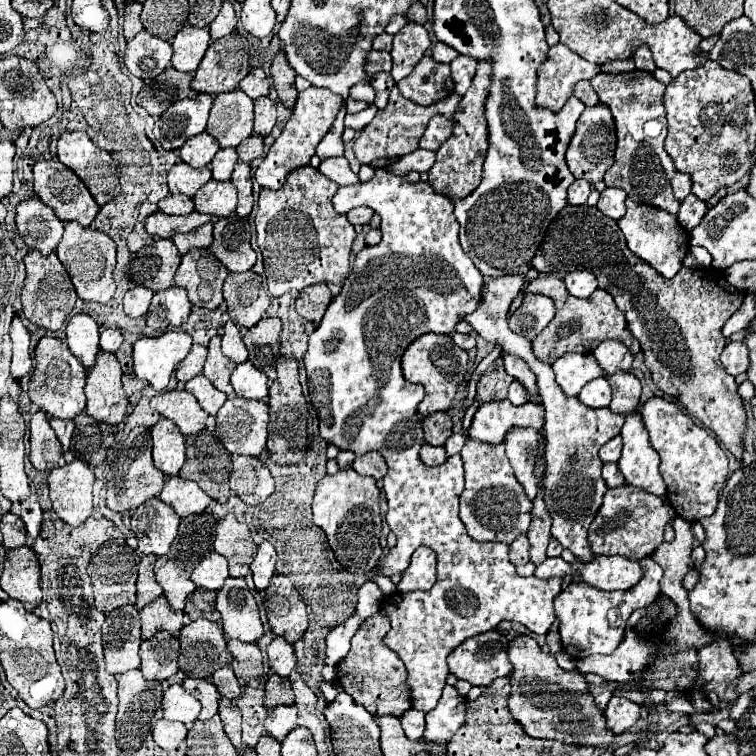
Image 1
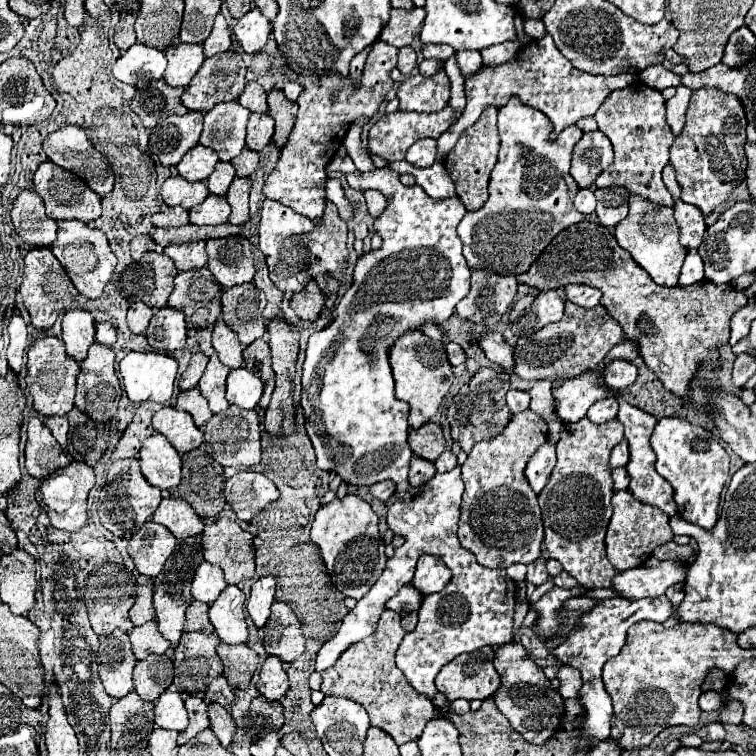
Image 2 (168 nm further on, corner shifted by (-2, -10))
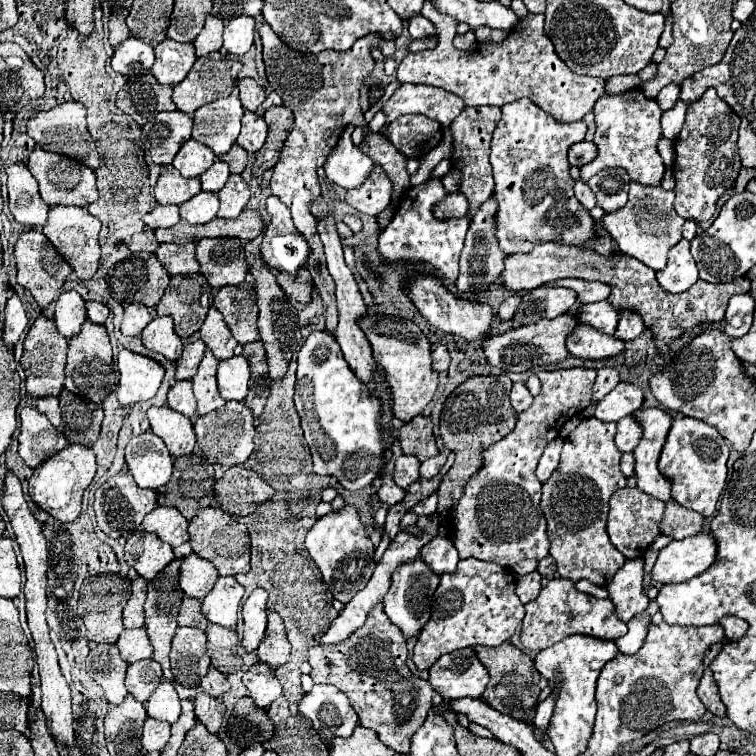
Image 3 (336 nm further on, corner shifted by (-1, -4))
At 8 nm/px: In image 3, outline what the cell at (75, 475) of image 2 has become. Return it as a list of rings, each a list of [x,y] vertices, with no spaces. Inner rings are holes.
[[[67,444],[67,448],[53,454],[47,462],[39,464],[33,470],[33,476],[29,478],[29,496],[41,510],[49,512],[53,518],[61,522],[73,522],[81,512],[81,498],[95,476],[95,468],[97,464],[91,448],[83,444]]]

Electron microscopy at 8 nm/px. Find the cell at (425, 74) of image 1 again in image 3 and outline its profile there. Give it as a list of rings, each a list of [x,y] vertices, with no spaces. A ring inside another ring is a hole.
[[[401,84],[381,110],[387,116],[385,122],[393,122],[403,114],[423,114],[441,122],[447,128],[461,114],[463,108],[463,100],[443,88],[423,84]]]

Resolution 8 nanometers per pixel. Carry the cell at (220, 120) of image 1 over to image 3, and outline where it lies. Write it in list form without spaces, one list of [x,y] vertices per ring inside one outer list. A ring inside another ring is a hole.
[[[227,96],[201,106],[193,114],[193,136],[197,142],[209,146],[215,156],[227,154],[241,130],[243,106],[237,96]]]

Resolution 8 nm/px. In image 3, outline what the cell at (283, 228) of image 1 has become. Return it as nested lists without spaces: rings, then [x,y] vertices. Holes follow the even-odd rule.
[[[277,196],[267,198],[267,210],[271,220],[263,234],[261,256],[275,272],[297,274],[309,256],[309,246],[295,230],[289,208]]]

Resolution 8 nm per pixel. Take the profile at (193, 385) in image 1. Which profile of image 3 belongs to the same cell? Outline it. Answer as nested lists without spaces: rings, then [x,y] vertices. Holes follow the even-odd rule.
[[[183,380],[183,382],[177,382],[175,386],[171,386],[169,390],[169,398],[167,398],[167,404],[169,408],[189,416],[191,420],[195,420],[195,408],[197,408],[197,402],[195,402],[195,396],[193,396],[193,390],[191,390],[191,382],[189,380]]]

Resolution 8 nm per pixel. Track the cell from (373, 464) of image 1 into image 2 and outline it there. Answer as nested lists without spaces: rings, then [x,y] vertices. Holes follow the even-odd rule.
[[[392,480],[376,482],[376,484],[368,486],[368,490],[370,490],[370,494],[372,494],[374,498],[378,498],[378,500],[386,502],[386,500],[390,500],[390,498],[392,498],[392,494],[394,494],[394,482],[392,482]]]

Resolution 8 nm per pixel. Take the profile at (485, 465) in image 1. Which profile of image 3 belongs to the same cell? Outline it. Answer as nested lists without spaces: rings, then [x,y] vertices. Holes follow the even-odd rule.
[[[567,368],[567,370],[553,370],[539,374],[541,380],[541,392],[535,396],[533,404],[517,416],[517,424],[513,432],[491,444],[491,448],[483,450],[483,468],[467,482],[465,494],[461,496],[457,510],[455,510],[455,524],[451,530],[451,538],[455,542],[455,548],[459,550],[459,558],[465,560],[469,556],[485,562],[497,562],[505,568],[511,564],[517,564],[525,558],[547,558],[549,556],[549,538],[547,538],[547,520],[541,512],[541,482],[535,476],[535,468],[539,464],[539,456],[543,454],[545,446],[559,436],[561,426],[577,416],[581,410],[593,404],[593,382],[597,376],[597,370],[591,368]]]

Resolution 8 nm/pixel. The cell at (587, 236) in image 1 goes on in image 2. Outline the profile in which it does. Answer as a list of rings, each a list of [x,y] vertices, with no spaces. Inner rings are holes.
[[[582,220],[574,226],[564,228],[550,244],[548,248],[538,256],[538,260],[530,266],[528,272],[518,276],[518,282],[524,282],[528,286],[534,286],[538,290],[552,290],[562,288],[568,284],[588,284],[602,292],[600,304],[608,308],[610,316],[620,322],[626,336],[638,344],[640,356],[644,358],[646,366],[658,376],[658,380],[664,384],[666,390],[670,390],[674,396],[682,398],[686,404],[692,404],[692,384],[698,378],[700,364],[704,360],[710,360],[714,368],[720,368],[720,346],[728,344],[730,338],[730,318],[736,310],[746,306],[746,296],[736,290],[732,284],[714,284],[708,280],[698,282],[696,286],[680,288],[666,288],[656,284],[636,262],[632,262],[632,256],[620,248],[614,234],[596,222]]]

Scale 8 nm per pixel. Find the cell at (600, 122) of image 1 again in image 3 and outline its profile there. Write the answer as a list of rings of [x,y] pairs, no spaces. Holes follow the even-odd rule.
[[[587,140],[577,142],[569,148],[569,164],[577,166],[577,168],[589,164],[591,160],[595,160],[595,156],[597,156],[597,146]]]

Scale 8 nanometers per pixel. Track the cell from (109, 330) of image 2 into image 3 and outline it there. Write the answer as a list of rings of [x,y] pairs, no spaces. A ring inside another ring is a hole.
[[[87,302],[87,318],[93,320],[95,324],[105,324],[109,316],[109,308],[103,306],[101,302]]]

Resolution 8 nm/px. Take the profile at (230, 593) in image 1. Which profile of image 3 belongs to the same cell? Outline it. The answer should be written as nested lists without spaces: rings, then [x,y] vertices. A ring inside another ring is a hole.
[[[219,578],[201,602],[203,616],[219,626],[235,628],[237,624],[237,608],[239,600],[243,598],[243,586],[235,578]]]

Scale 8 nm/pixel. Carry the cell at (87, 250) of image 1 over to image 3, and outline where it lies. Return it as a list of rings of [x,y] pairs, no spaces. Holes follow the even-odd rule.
[[[53,206],[49,210],[49,220],[43,226],[43,234],[65,256],[65,260],[71,264],[75,274],[85,282],[95,276],[99,266],[99,256],[101,256],[101,246],[97,242],[99,230],[101,230],[101,222],[95,216],[91,216],[87,208],[81,206]]]

